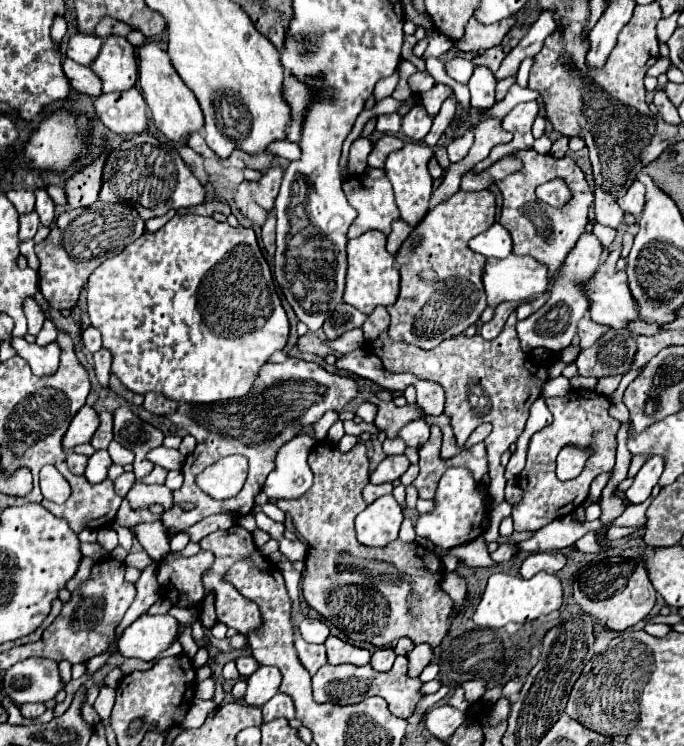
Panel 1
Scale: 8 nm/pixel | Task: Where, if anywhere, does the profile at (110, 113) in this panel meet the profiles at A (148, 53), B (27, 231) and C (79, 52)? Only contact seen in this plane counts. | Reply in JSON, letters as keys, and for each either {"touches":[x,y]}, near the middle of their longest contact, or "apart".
{"A":{"touches":[145,103]},"B":"apart","C":"apart"}

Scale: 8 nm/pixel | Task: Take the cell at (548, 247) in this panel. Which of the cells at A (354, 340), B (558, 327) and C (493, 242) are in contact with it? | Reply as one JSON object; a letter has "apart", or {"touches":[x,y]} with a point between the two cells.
{"A":"apart","B":{"touches":[563,260]},"C":{"touches":[509,233]}}

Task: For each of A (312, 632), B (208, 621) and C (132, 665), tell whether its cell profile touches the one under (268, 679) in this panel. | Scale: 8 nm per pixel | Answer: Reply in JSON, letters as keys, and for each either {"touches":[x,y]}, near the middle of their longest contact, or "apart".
{"A":"apart","B":"apart","C":"apart"}

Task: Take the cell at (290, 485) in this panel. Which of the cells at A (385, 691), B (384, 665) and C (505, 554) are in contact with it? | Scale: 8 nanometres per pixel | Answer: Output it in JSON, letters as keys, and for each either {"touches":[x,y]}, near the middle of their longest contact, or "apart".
{"A":"apart","B":"apart","C":"apart"}

